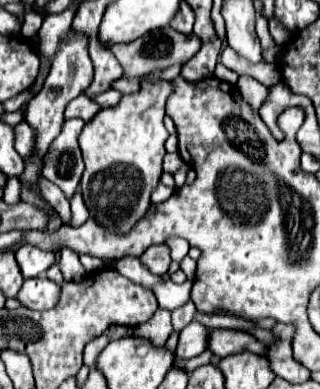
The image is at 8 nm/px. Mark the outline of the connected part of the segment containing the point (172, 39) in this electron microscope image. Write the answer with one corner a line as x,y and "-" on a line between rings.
170,26
152,30
150,34
144,34
142,38
136,38
134,42
128,44
110,44
110,52
118,58
120,66
124,68
124,74
128,78
138,78
142,74
158,72
164,68
170,68
174,64
184,64
188,62
196,52
200,50
200,40
196,34
180,34

